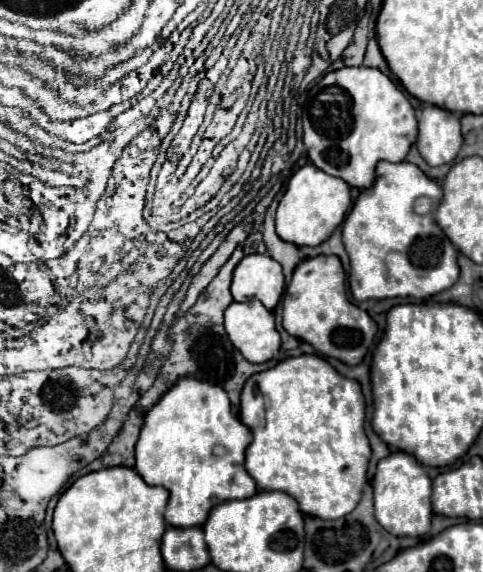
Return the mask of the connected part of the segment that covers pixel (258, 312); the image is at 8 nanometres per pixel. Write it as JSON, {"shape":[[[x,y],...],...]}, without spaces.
{"shape":[[[233,302],[225,310],[225,330],[231,344],[249,362],[267,362],[281,348],[273,314],[259,302]]]}

